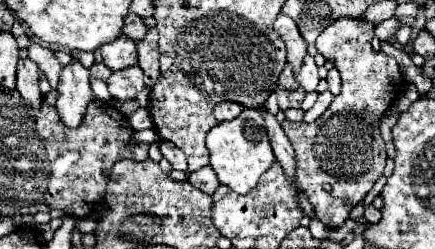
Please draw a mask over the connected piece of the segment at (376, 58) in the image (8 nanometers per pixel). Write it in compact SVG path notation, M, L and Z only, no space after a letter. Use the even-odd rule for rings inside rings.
M363 16L339 18L317 36L315 46L319 54L331 60L341 74L341 92L313 124L283 122L283 130L297 154L297 186L309 194L315 216L329 230L339 228L349 218L351 208L359 204L383 176L387 162L383 138L379 134L379 118L399 96L403 76L395 58L371 48L375 36L373 28L375 24ZM323 184L331 184L331 192L325 192Z

